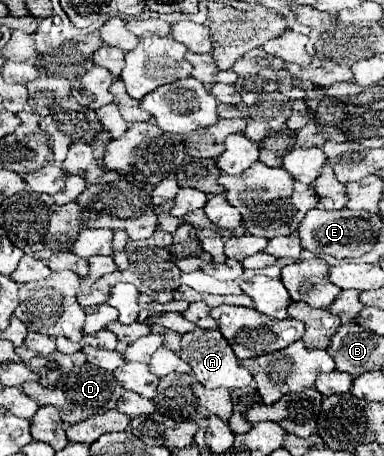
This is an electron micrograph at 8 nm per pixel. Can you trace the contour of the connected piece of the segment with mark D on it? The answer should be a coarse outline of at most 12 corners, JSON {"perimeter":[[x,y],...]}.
{"perimeter":[[84,364],[26,396],[56,406],[66,424],[116,406],[112,372]]}

